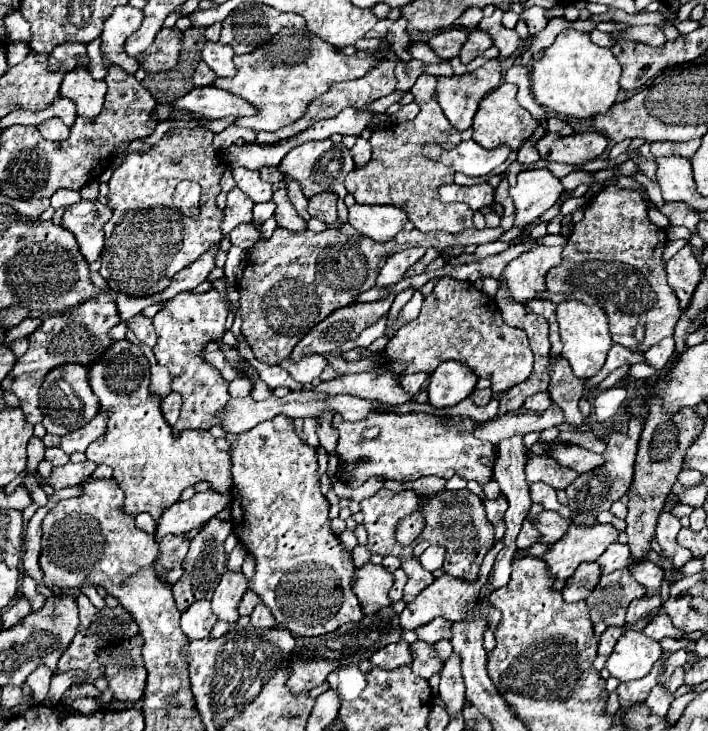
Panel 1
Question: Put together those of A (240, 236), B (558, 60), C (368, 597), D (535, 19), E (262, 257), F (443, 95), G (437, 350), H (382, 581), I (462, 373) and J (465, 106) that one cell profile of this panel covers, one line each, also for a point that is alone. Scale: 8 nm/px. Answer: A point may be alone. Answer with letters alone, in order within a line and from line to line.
A
B
C H
D
E
F J
G
I

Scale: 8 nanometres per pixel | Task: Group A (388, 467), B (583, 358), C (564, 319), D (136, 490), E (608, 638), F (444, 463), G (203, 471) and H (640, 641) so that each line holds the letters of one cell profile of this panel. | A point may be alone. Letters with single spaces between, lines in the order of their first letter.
A F
B C
D G
E
H

